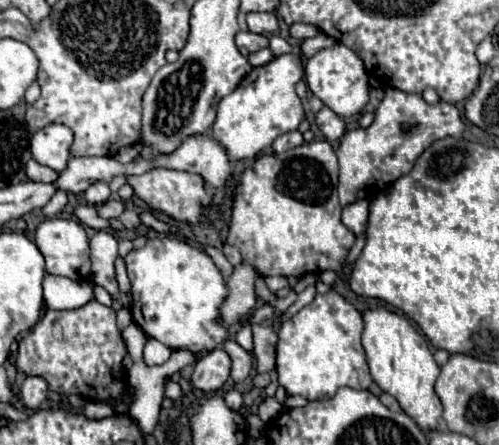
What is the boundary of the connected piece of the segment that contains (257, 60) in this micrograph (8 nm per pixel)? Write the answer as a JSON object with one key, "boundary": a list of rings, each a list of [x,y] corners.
{"boundary":[[[268,48],[262,49],[248,56],[248,61],[252,67],[263,66],[272,60],[272,52]]]}

